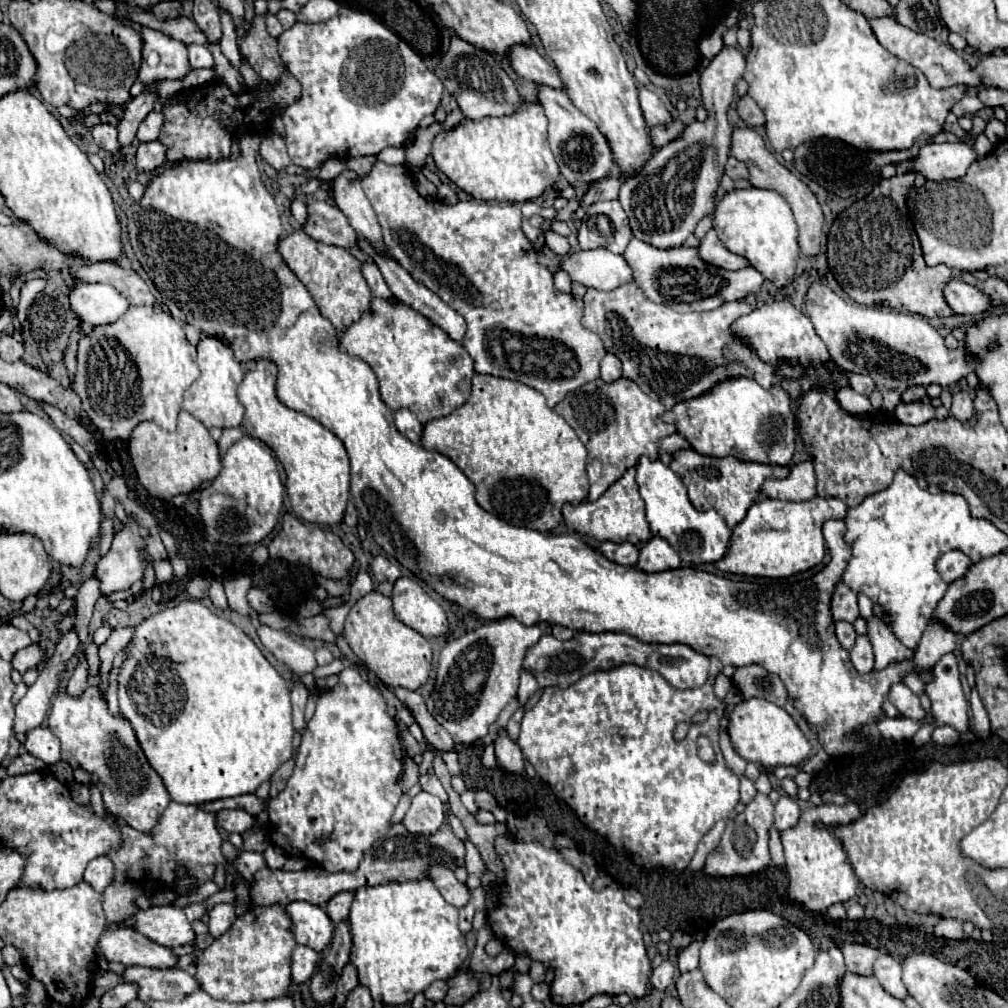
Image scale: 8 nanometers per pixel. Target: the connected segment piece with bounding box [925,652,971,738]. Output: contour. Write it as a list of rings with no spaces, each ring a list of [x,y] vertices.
[[[945,654],[931,670],[931,682],[927,682],[925,692],[931,700],[931,714],[937,720],[935,726],[949,724],[963,738],[971,738],[969,732],[969,704],[961,688],[957,656]]]

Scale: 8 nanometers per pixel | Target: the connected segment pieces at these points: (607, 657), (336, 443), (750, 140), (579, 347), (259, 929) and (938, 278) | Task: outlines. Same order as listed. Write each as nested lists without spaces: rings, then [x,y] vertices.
[[[577,632],[567,642],[561,642],[551,634],[543,634],[539,642],[527,650],[523,660],[523,670],[531,672],[541,688],[547,688],[547,686],[567,688],[575,684],[579,678],[595,670],[607,670],[619,664],[637,664],[637,666],[655,670],[677,690],[703,686],[709,676],[707,674],[709,658],[705,654],[699,654],[685,644],[647,644],[637,640],[635,636],[621,634],[621,632],[601,632],[601,634]]]
[[[259,360],[251,372],[239,384],[237,396],[245,406],[243,428],[263,440],[283,464],[287,472],[287,496],[293,512],[311,524],[331,528],[343,522],[347,500],[349,500],[349,456],[343,442],[317,420],[283,406],[275,396],[277,368],[273,362]]]
[[[733,126],[729,154],[749,166],[749,184],[751,186],[777,190],[789,202],[795,222],[799,226],[799,248],[803,252],[803,256],[815,256],[819,250],[819,238],[821,238],[821,228],[823,228],[823,210],[821,210],[817,198],[813,196],[813,192],[795,174],[791,174],[783,164],[777,162],[777,158],[767,150],[765,140],[749,126]]]
[[[377,162],[361,184],[379,218],[383,242],[387,242],[391,256],[415,282],[435,292],[465,318],[467,334],[463,346],[475,362],[475,372],[523,382],[539,390],[547,398],[549,408],[555,408],[567,392],[599,378],[599,362],[607,350],[597,334],[581,326],[583,310],[575,304],[575,298],[569,292],[559,292],[553,274],[537,262],[537,250],[521,230],[519,204],[469,199],[449,206],[441,200],[425,200],[417,192],[405,164]]]
[[[251,906],[233,922],[225,936],[217,938],[199,954],[195,978],[213,998],[223,998],[229,1002],[281,998],[293,984],[289,958],[295,946],[293,924],[283,906]]]
[[[913,174],[905,176],[893,176],[889,180],[881,180],[879,184],[873,186],[871,194],[865,196],[863,200],[857,200],[849,208],[845,208],[833,222],[829,234],[827,234],[827,262],[829,270],[833,272],[837,284],[847,292],[849,298],[853,298],[859,304],[873,306],[889,306],[897,312],[911,312],[911,314],[921,314],[925,318],[943,318],[951,316],[951,308],[947,306],[943,298],[943,288],[949,282],[951,268],[945,264],[937,266],[927,266],[923,260],[923,252],[919,248],[919,242],[915,240],[915,228],[913,222],[907,214],[907,196],[913,190]]]

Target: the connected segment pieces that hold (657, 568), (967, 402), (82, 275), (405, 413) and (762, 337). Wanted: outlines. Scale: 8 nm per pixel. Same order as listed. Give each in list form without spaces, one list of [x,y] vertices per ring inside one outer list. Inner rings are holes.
[[[653,536],[643,548],[637,568],[643,572],[663,572],[681,566],[679,554],[669,546],[667,540]]]
[[[959,390],[953,394],[953,404],[951,404],[951,414],[957,420],[969,420],[973,416],[973,398],[969,392]]]
[[[109,262],[87,264],[71,276],[79,278],[79,280],[85,280],[85,282],[111,284],[129,300],[131,306],[135,306],[135,304],[151,306],[155,302],[155,298],[153,298],[151,290],[147,288],[147,284],[133,270],[123,268],[123,266],[115,266],[115,264],[109,264]]]
[[[403,408],[403,410],[397,410],[395,412],[395,426],[397,426],[397,430],[405,436],[405,438],[409,438],[413,444],[419,444],[419,440],[421,440],[421,422],[415,418],[415,414],[411,414],[407,408]]]
[[[787,300],[765,304],[753,310],[751,314],[739,318],[731,326],[731,330],[747,344],[751,344],[757,356],[769,364],[783,362],[783,358],[787,358],[787,362],[827,362],[829,360],[829,352],[821,342],[821,338],[815,334],[811,320]]]

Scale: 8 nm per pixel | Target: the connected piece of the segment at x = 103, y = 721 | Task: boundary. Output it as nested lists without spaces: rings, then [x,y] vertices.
[[[89,678],[83,696],[71,698],[59,692],[53,698],[49,728],[61,740],[61,758],[71,766],[79,766],[103,784],[105,810],[123,818],[131,828],[147,834],[155,828],[163,810],[169,804],[169,794],[159,774],[149,766],[131,724],[125,718],[113,718],[107,710],[107,700],[99,694],[99,678]]]

